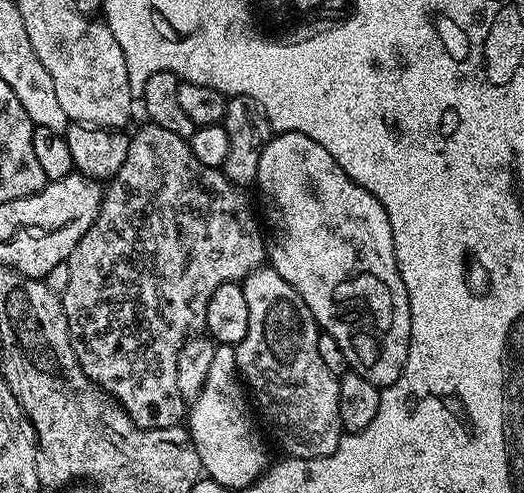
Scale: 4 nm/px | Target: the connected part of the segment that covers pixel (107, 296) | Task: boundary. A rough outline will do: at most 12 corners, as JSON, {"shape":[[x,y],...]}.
{"shape":[[146,121],[59,297],[83,372],[182,425],[181,345],[266,265],[242,187]]}

